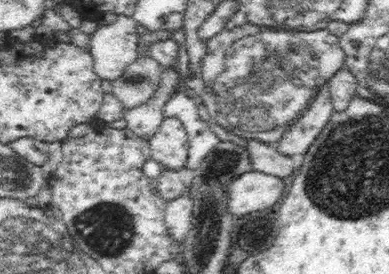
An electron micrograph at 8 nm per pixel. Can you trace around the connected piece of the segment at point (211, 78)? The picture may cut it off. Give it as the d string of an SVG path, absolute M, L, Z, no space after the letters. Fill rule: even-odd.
M247 22L244 26L235 26L229 31L224 28L216 33L207 41L206 49L208 52L201 61L200 76L208 87L206 94L202 92L199 97L207 107L209 116L234 135L273 145L308 110L309 102L312 102L322 83L345 66L345 54L339 37L326 26L316 31L301 31L265 28ZM218 109L223 111L222 116L217 115Z

